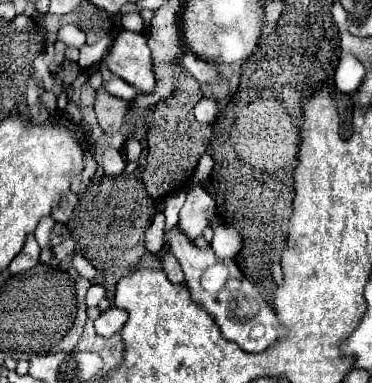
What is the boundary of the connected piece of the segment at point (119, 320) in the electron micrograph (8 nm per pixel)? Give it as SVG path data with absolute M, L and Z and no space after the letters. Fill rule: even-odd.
M111 307L95 319L95 331L101 337L113 337L115 333L121 331L125 321L127 321L127 313L119 311L117 307Z

